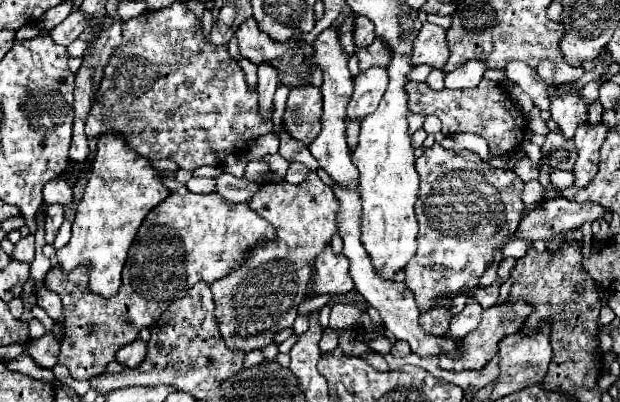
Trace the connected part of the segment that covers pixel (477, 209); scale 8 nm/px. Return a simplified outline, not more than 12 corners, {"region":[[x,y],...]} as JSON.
{"region":[[434,143],[416,161],[426,313],[478,287],[514,237],[524,181]]}

